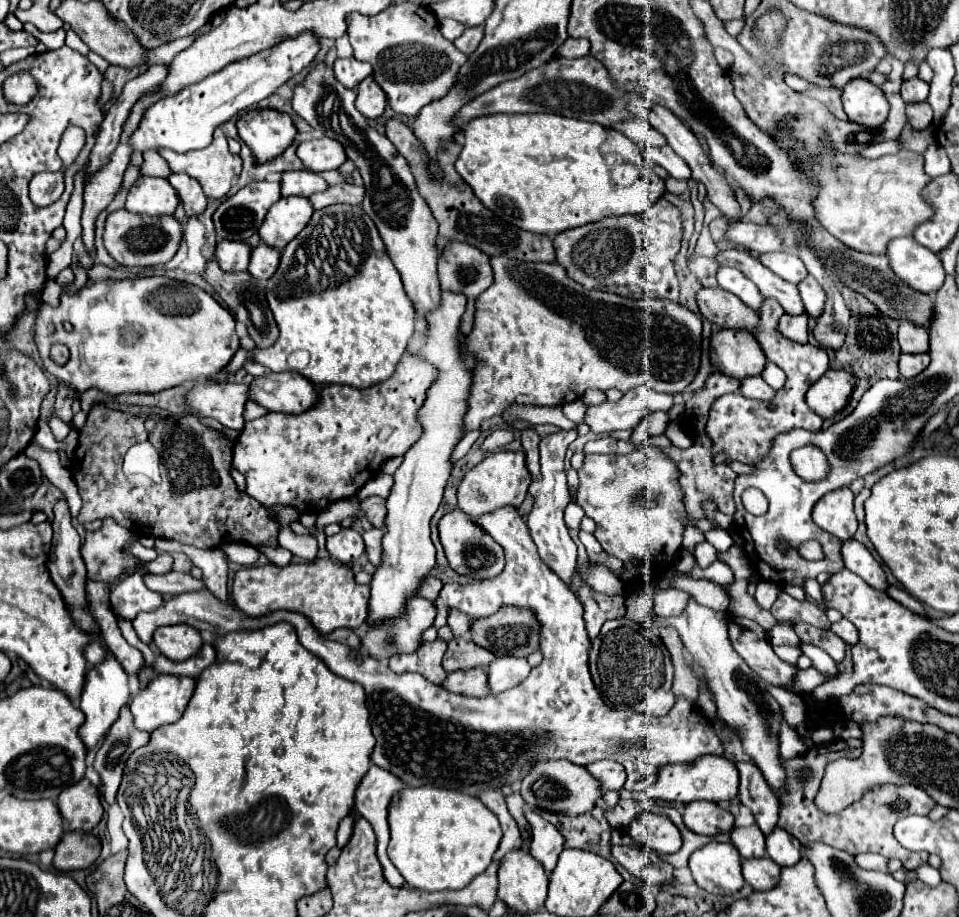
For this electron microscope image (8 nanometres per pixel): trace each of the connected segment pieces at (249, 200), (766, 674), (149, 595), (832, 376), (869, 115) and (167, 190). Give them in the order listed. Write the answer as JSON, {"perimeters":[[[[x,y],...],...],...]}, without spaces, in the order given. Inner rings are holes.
{"perimeters":[[[[258,181],[242,187],[236,195],[228,197],[214,213],[218,237],[246,241],[260,229],[268,209],[280,197],[280,183],[276,181]]],[[[730,617],[728,621],[730,629],[730,641],[734,651],[746,661],[748,667],[752,667],[754,673],[758,673],[764,681],[786,687],[794,679],[794,673],[798,671],[794,665],[782,661],[768,643],[766,631],[748,619]]],[[[136,571],[112,589],[110,599],[116,617],[132,621],[140,611],[154,611],[154,607],[162,605],[162,597],[150,591],[142,579],[144,571]]],[[[828,369],[806,393],[806,403],[822,417],[830,419],[844,409],[854,387],[854,377],[842,369]]],[[[868,79],[850,81],[842,91],[842,103],[848,119],[864,127],[880,127],[890,111],[882,89]]],[[[138,177],[128,191],[126,209],[130,213],[144,215],[172,215],[180,199],[168,179],[162,177]]]]}

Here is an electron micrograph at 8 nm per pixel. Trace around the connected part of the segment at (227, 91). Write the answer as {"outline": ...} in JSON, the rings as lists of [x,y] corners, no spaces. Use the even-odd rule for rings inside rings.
{"outline":[[[306,31],[294,39],[282,41],[272,49],[228,63],[226,67],[222,67],[222,71],[216,71],[214,75],[208,75],[206,79],[178,91],[176,95],[164,97],[156,101],[152,107],[148,107],[142,115],[138,129],[130,135],[128,145],[132,147],[132,151],[140,153],[148,149],[174,149],[180,153],[202,149],[212,143],[212,135],[218,127],[222,127],[234,115],[246,111],[254,103],[270,97],[280,85],[284,85],[288,79],[292,79],[304,67],[308,67],[314,61],[316,53],[318,37]]]}

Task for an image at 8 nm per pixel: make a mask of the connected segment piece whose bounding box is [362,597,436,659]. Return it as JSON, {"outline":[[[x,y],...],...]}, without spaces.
{"outline":[[[412,597],[406,613],[400,619],[370,627],[362,637],[362,645],[376,659],[390,659],[396,653],[414,653],[420,645],[420,635],[432,625],[436,609],[432,601]]]}

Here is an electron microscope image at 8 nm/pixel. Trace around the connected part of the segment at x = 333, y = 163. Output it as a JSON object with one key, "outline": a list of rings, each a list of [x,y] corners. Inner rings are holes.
{"outline":[[[330,137],[300,143],[298,157],[302,159],[304,167],[314,173],[338,169],[346,161],[346,153],[344,153],[342,143],[338,143],[336,139],[330,139]]]}

